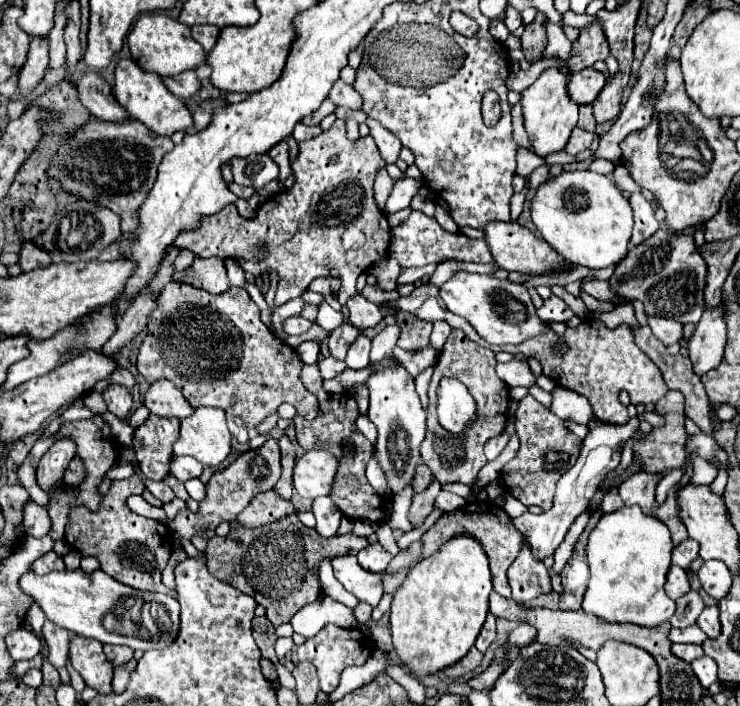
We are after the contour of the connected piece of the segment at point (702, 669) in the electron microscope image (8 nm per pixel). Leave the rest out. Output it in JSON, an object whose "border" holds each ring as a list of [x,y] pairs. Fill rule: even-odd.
{"border":[[[707,656],[697,658],[691,666],[703,688],[709,688],[713,682],[717,682],[717,664],[713,662],[713,658],[707,658]],[[703,662],[709,662],[709,664],[703,664]]]}

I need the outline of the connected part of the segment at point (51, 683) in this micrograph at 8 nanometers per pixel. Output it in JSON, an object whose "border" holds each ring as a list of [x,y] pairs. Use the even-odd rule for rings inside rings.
{"border":[[[45,660],[45,664],[43,664],[41,672],[43,672],[43,684],[45,684],[45,686],[49,686],[49,688],[59,688],[59,686],[61,686],[59,672],[57,672],[47,660]]]}

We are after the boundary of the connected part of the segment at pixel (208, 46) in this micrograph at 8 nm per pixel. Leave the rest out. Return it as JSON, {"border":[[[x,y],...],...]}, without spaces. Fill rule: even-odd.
{"border":[[[205,24],[205,26],[193,26],[191,28],[193,38],[205,48],[205,52],[213,50],[213,44],[217,44],[217,36],[219,36],[219,28]]]}

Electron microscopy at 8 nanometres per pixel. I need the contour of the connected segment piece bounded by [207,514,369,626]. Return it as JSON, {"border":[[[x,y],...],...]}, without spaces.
{"border":[[[291,514],[279,522],[255,530],[243,528],[237,522],[231,524],[231,532],[225,538],[209,538],[207,566],[217,580],[235,586],[237,590],[253,596],[257,604],[263,604],[271,624],[279,626],[289,622],[293,614],[299,612],[305,604],[317,600],[319,584],[311,574],[313,566],[317,566],[323,558],[331,560],[345,554],[355,556],[367,544],[367,538],[357,534],[333,536],[333,540],[325,540],[313,528],[301,524],[295,514]]]}

